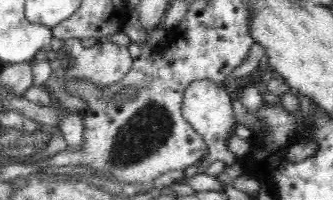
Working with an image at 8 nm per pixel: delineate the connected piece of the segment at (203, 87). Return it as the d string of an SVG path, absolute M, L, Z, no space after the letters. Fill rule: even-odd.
M207 78L190 82L185 89L181 110L184 119L192 124L192 128L198 134L202 135L208 147L207 155L198 163L197 173L205 173L206 168L216 160L223 161L226 166L233 164L238 157L227 148L226 139L230 137L230 129L236 121L232 97L230 97L224 86Z

